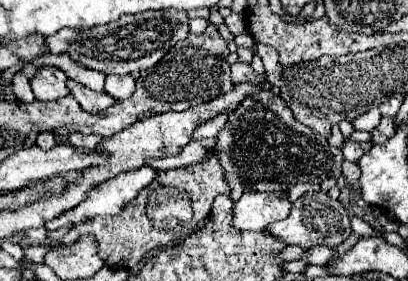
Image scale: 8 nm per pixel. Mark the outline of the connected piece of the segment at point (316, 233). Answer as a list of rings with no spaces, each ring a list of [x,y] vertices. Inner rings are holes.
[[[318,191],[318,193],[302,195],[300,199],[296,199],[292,203],[290,215],[284,221],[278,221],[278,223],[264,227],[264,233],[284,241],[286,245],[298,245],[302,249],[308,249],[308,247],[314,247],[314,245],[338,247],[350,237],[352,229],[350,229],[350,217],[348,217],[346,209],[338,201],[330,199],[326,193]]]

